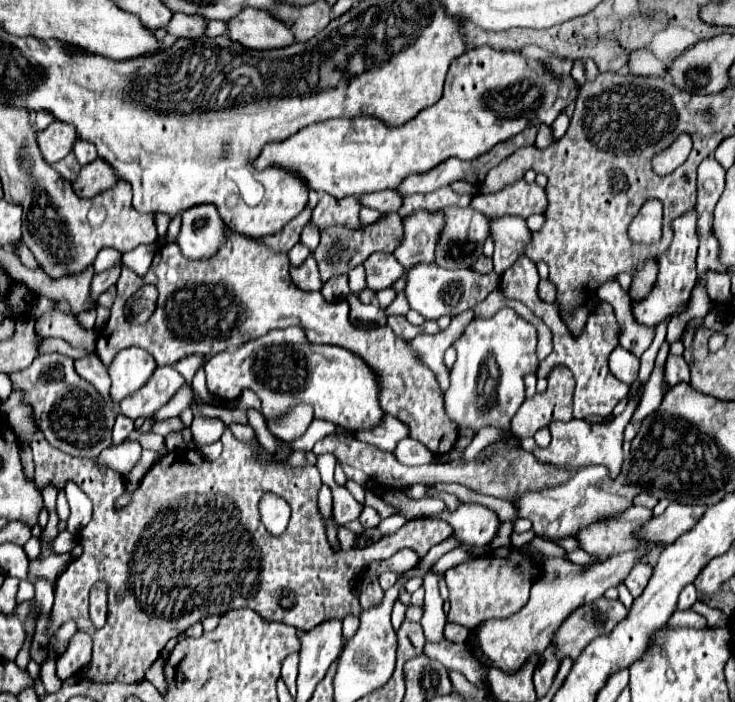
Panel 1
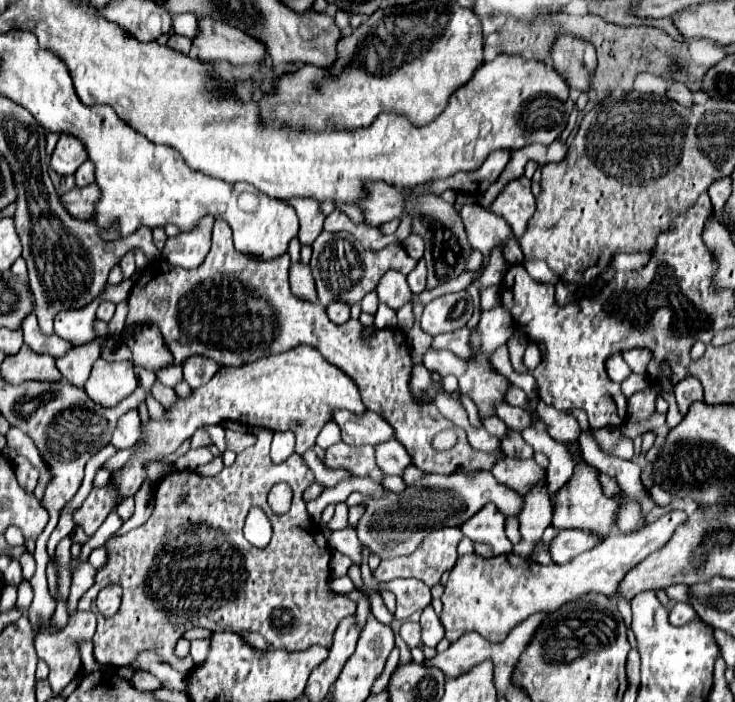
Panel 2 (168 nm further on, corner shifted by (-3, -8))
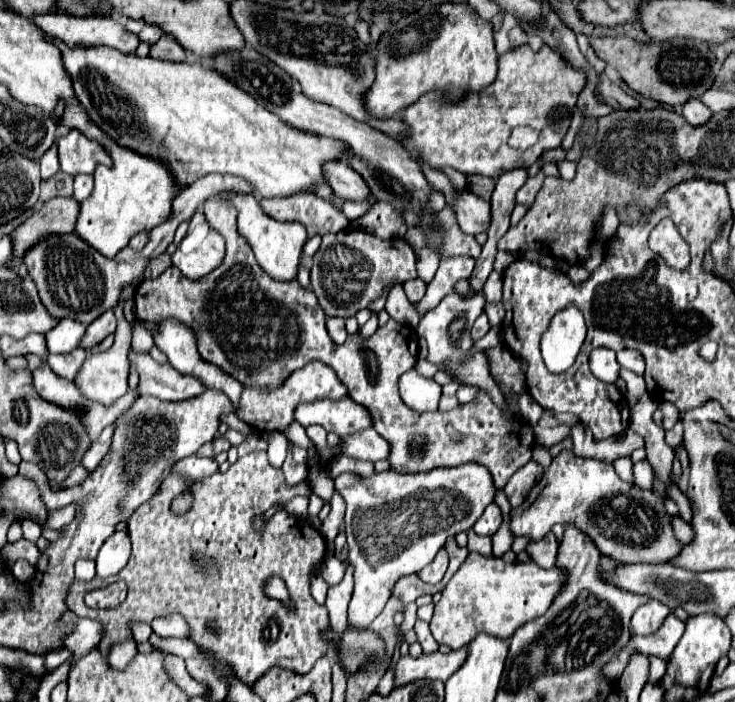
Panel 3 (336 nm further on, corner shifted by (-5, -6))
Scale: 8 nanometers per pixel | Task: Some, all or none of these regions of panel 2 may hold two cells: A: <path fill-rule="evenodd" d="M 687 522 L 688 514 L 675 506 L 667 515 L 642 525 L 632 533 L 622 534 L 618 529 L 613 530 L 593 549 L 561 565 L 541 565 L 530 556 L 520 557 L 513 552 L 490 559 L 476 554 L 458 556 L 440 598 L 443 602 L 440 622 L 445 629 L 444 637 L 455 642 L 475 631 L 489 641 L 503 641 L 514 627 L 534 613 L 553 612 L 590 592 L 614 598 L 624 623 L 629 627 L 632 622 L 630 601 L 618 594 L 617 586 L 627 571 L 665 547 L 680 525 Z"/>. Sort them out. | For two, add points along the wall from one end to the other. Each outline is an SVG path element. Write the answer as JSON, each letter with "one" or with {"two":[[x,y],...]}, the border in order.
{"A":"one"}

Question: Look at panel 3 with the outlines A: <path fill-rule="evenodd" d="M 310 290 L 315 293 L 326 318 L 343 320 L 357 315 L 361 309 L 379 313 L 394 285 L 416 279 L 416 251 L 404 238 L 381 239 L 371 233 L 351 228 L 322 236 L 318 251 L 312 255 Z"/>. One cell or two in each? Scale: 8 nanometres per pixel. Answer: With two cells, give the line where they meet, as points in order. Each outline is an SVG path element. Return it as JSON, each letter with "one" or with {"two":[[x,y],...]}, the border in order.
{"A":"one"}

